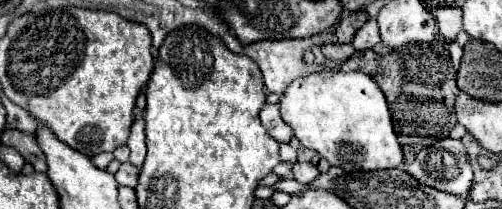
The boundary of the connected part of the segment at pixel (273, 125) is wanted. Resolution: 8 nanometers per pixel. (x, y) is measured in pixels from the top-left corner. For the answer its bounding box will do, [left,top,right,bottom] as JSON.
[260,104,294,142]

